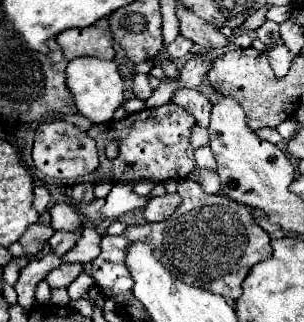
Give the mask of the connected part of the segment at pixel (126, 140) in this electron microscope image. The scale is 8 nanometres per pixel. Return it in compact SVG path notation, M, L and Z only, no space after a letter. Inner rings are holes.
M173 102L159 106L159 108L145 108L141 112L129 114L127 118L123 118L119 122L111 120L105 124L95 124L87 130L87 134L93 140L97 140L99 168L91 174L77 178L75 182L57 182L57 184L69 186L69 184L79 184L79 182L99 182L99 180L137 182L143 178L149 178L153 182L183 180L195 168L193 148L189 142L193 124L195 124L195 118ZM111 140L119 142L119 156L113 160L105 160L105 146Z

